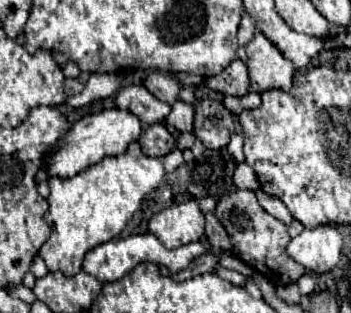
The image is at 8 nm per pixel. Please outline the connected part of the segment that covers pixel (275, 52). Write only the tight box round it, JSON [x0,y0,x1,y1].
[246,32,294,92]

